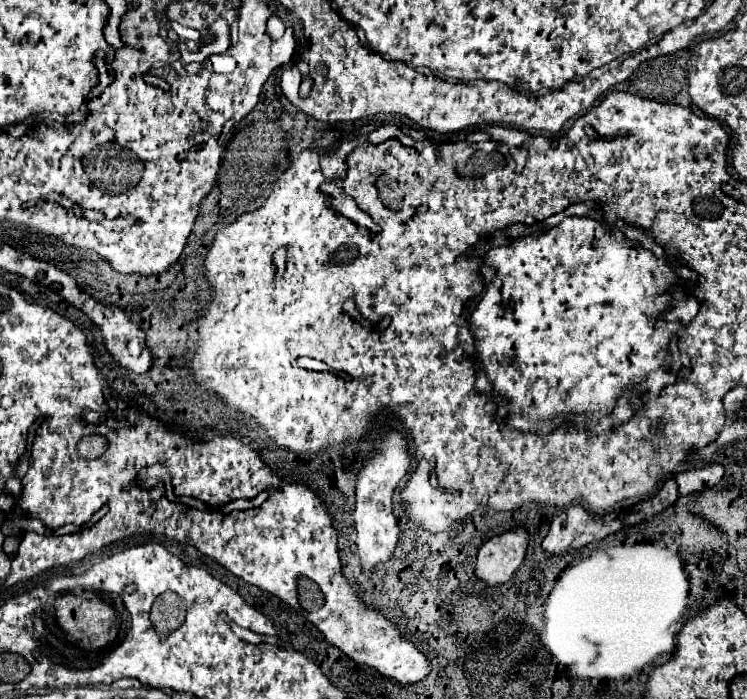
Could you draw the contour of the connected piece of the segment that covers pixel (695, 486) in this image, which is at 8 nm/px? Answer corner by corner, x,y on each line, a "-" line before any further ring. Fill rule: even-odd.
708,465
708,467
702,467
702,469
678,473
676,475
678,491
680,491
680,495
692,495
692,493
700,493
704,489
712,489
714,485
720,483
722,475
724,475
722,465

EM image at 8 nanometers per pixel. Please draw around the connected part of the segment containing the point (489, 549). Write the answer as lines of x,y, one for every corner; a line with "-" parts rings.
514,529
500,537
492,537
478,551
476,577
490,587
504,585
520,567
526,545
528,535
524,529

